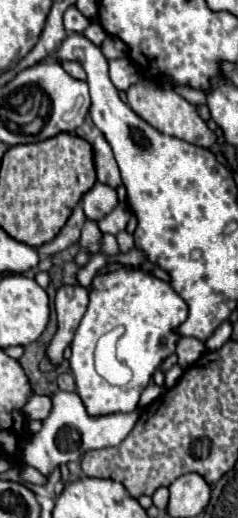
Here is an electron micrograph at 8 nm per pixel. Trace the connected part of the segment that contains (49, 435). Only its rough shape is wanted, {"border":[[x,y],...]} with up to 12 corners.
{"border":[[76,392],[50,396],[22,464],[48,476],[88,450],[118,446],[138,412],[90,416]]}

